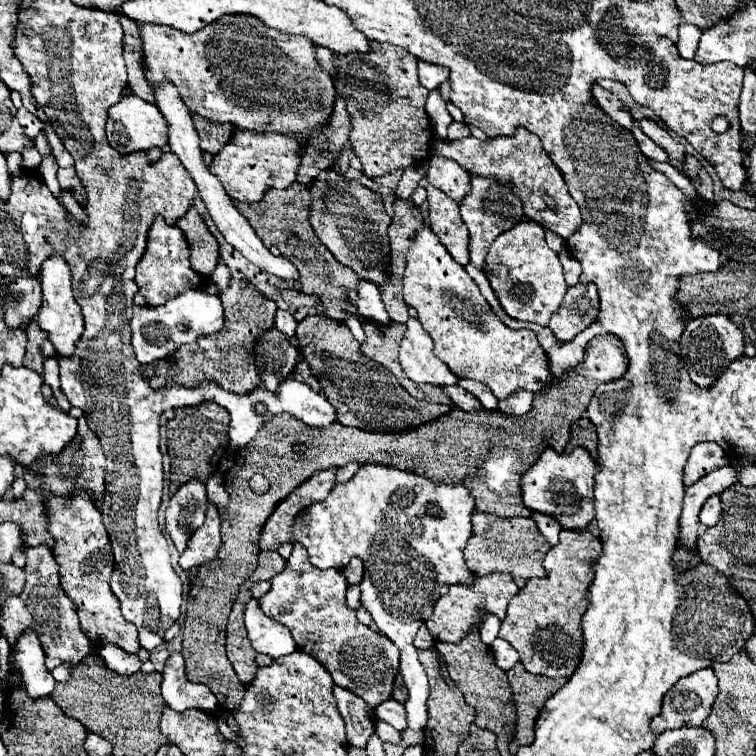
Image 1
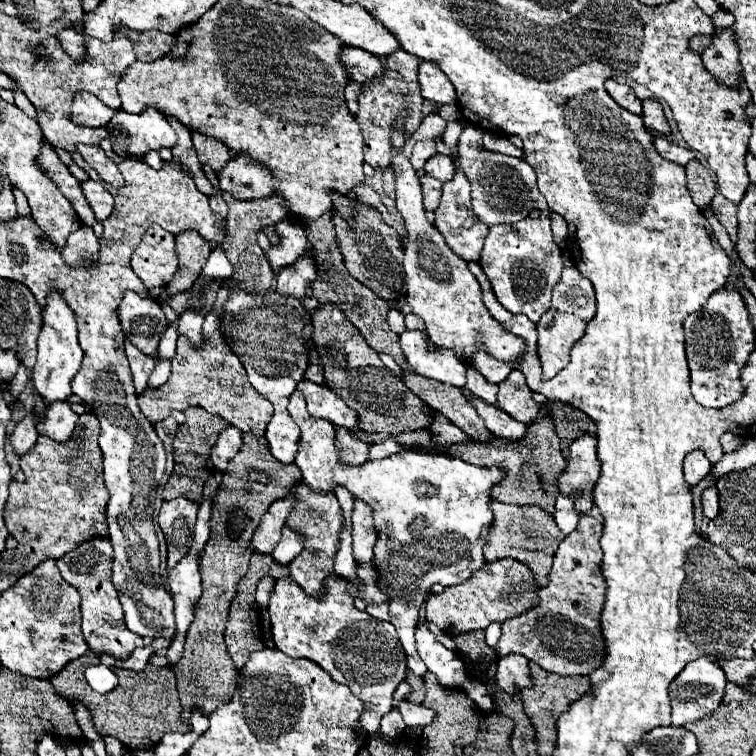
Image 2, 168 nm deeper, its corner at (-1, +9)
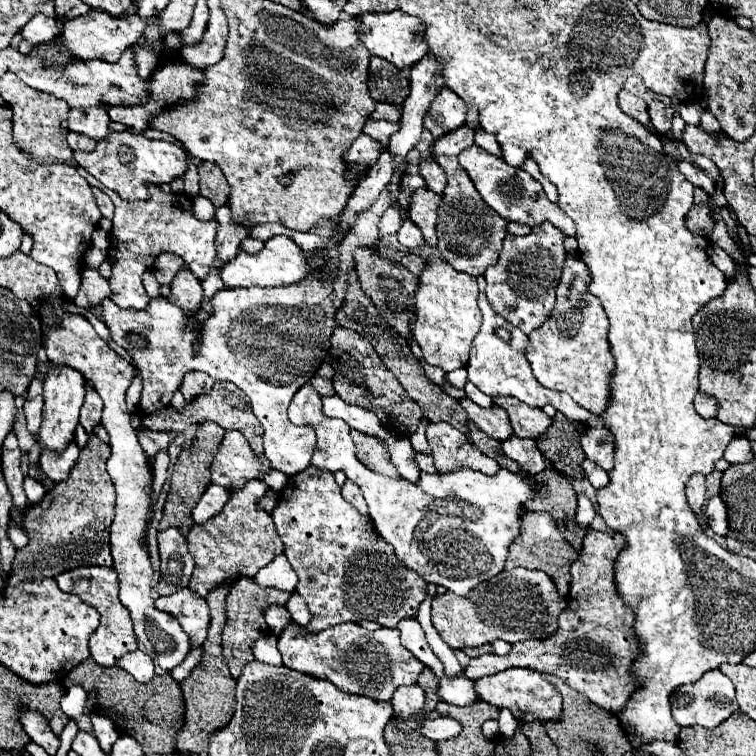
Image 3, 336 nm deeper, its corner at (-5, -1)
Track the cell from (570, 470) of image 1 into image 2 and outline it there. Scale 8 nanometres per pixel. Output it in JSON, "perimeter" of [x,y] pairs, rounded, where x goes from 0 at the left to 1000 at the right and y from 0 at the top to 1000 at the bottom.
{"perimeter":[[[769,577],[755,585],[750,619],[742,624],[737,640],[745,656],[758,656],[761,675],[776,677],[784,672],[784,648],[792,635],[795,614],[790,608],[790,582]]]}

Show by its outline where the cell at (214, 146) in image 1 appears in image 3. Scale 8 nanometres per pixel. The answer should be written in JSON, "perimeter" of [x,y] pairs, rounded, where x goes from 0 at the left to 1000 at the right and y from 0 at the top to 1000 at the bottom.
{"perimeter":[[[263,214],[261,225],[266,233],[266,259],[276,262],[284,275],[298,272],[303,246],[300,246],[300,238],[295,235],[295,228],[290,225],[290,220],[284,220],[282,214]]]}

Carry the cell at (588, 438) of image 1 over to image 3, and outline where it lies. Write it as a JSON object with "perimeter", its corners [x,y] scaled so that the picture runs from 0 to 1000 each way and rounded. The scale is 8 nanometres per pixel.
{"perimeter":[[[734,548],[731,561],[708,582],[716,601],[729,611],[739,627],[769,635],[774,622],[769,619],[774,601],[769,595],[769,577],[776,571],[776,561],[755,558],[745,548]]]}

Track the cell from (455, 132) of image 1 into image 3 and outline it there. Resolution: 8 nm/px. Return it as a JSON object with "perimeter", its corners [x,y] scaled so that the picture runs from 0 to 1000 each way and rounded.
{"perimeter":[[[575,206],[575,214],[591,230],[591,246],[578,278],[578,328],[586,344],[602,357],[618,360],[620,365],[636,365],[660,344],[660,331],[671,312],[671,291],[660,288],[660,283],[639,267],[620,230],[607,220],[604,206]]]}

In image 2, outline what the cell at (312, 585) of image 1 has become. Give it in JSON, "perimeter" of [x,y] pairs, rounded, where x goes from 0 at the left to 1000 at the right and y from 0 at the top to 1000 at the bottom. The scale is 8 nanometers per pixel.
{"perimeter":[[[446,759],[427,767],[422,791],[406,788],[385,762],[364,767],[356,791],[358,836],[364,854],[385,870],[409,870],[422,878],[443,902],[462,907],[483,931],[478,963],[488,974],[501,974],[504,950],[520,937],[520,918],[536,899],[536,868],[517,823],[499,820],[470,804],[462,770]]]}

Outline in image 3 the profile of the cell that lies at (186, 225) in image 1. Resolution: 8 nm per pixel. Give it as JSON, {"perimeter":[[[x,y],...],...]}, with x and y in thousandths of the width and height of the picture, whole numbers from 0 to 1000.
{"perimeter":[[[250,354],[239,357],[226,373],[226,389],[221,392],[221,399],[237,405],[247,418],[258,418],[266,394],[269,394],[269,381],[263,368],[258,368]]]}

